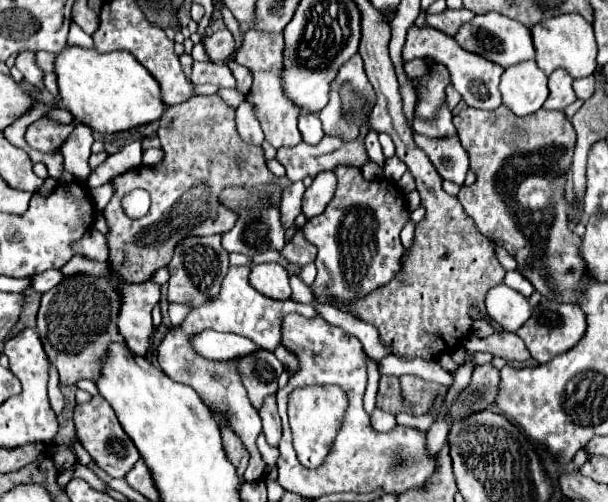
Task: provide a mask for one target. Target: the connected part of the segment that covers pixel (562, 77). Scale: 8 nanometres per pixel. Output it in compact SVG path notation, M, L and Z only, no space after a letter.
M565 69L553 71L553 75L549 77L549 97L543 103L543 109L551 111L551 109L565 109L567 105L571 105L577 99L571 83L573 79Z

